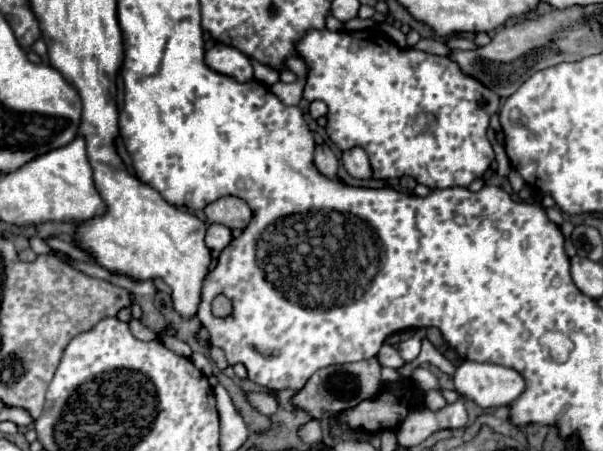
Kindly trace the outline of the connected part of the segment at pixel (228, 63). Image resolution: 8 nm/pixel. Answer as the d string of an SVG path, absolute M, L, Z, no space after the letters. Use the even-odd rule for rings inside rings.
M215 44L205 54L205 64L225 76L235 78L237 82L251 82L253 80L253 66L249 58L239 52L237 48L229 48L225 44Z

